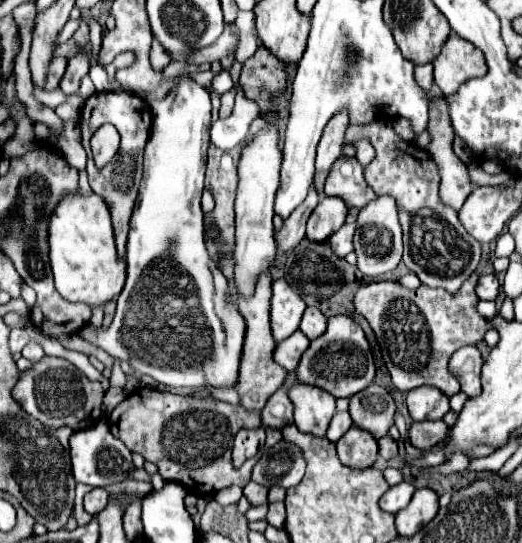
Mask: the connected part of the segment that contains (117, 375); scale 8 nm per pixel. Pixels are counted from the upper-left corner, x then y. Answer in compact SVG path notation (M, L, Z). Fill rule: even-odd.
M114 359L114 367L110 376L110 385L116 385L116 387L124 388L124 385L127 383L126 375L120 367L120 360Z

